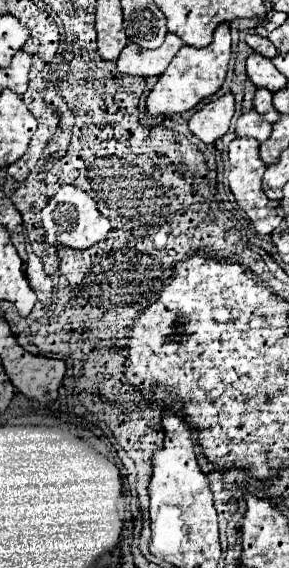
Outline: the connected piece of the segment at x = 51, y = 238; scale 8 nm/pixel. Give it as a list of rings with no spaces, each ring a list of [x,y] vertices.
[[[62,185],[60,191],[42,209],[42,223],[46,231],[46,241],[50,245],[62,245],[72,249],[88,249],[94,243],[106,239],[110,231],[110,221],[98,211],[94,199],[90,199],[82,189],[74,185]]]

